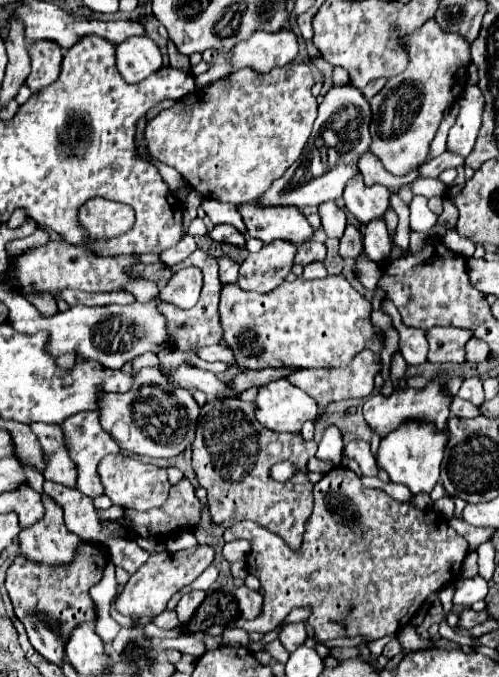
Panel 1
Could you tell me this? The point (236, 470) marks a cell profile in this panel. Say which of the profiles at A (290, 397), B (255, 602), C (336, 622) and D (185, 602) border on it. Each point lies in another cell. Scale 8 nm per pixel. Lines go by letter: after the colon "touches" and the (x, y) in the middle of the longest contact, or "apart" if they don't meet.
A: touches (267, 427)
B: apart
C: touches (278, 534)
D: apart

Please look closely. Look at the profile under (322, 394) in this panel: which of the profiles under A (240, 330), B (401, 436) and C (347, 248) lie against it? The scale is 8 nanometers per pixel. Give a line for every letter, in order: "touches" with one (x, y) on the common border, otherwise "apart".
A: touches (345, 365)
B: apart
C: apart

